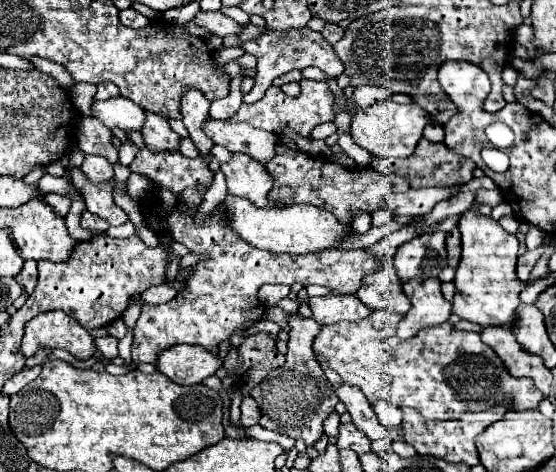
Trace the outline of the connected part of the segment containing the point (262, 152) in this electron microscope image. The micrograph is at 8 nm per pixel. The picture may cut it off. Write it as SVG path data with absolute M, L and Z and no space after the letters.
M209 117L203 123L203 133L217 145L227 147L231 153L247 153L259 163L267 163L273 157L277 135L255 129L249 123L233 123L229 119Z

